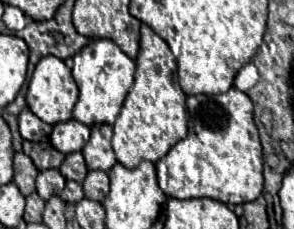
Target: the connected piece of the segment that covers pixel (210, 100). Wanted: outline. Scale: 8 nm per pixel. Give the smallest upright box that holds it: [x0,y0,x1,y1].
[159,88,263,206]

